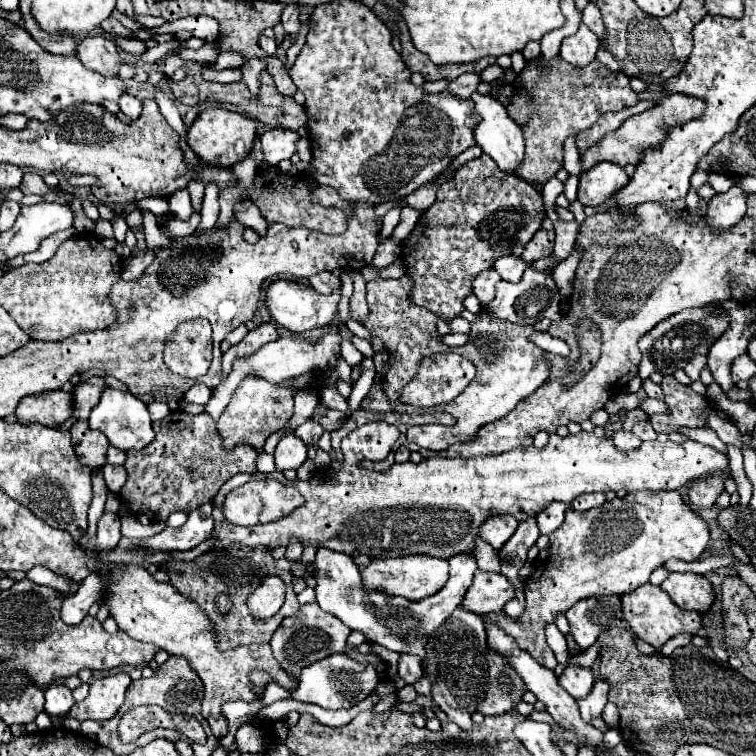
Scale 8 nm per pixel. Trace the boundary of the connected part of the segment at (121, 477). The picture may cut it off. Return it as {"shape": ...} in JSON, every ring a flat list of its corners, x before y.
{"shape":[[104,464,102,466,102,474,104,474,104,480,106,480,108,490,114,492,114,494,118,494,120,488,124,486,124,482,126,482,126,470,124,470,124,466]]}

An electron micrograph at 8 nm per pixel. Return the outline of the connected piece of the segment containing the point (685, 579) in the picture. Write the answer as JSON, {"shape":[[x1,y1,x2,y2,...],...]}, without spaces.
{"shape":[[670,572,660,584,664,592,684,610,706,612,714,602,714,590,706,576,694,572]]}

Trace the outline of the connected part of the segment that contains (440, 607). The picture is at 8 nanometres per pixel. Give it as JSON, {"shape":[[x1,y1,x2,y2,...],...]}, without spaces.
{"shape":[[318,548,316,552,316,602,322,610,336,614,348,628,358,630,366,636,368,642,380,644,398,654,414,654,420,658,424,666,424,646,430,634,452,614,452,610,462,602,468,586,472,584,472,576,476,572,476,554,456,554,450,560,450,580,446,586,420,602,412,602,408,598,384,594,382,590,368,590,362,582,358,566,352,562,348,554,340,554,334,550]]}

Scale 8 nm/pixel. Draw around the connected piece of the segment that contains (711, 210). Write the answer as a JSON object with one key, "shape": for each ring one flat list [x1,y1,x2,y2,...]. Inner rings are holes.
{"shape":[[732,186,728,192,716,194,708,202,704,220,712,230,724,232,732,228,734,224,738,224,744,212,746,212,746,194,742,192,740,186]]}

